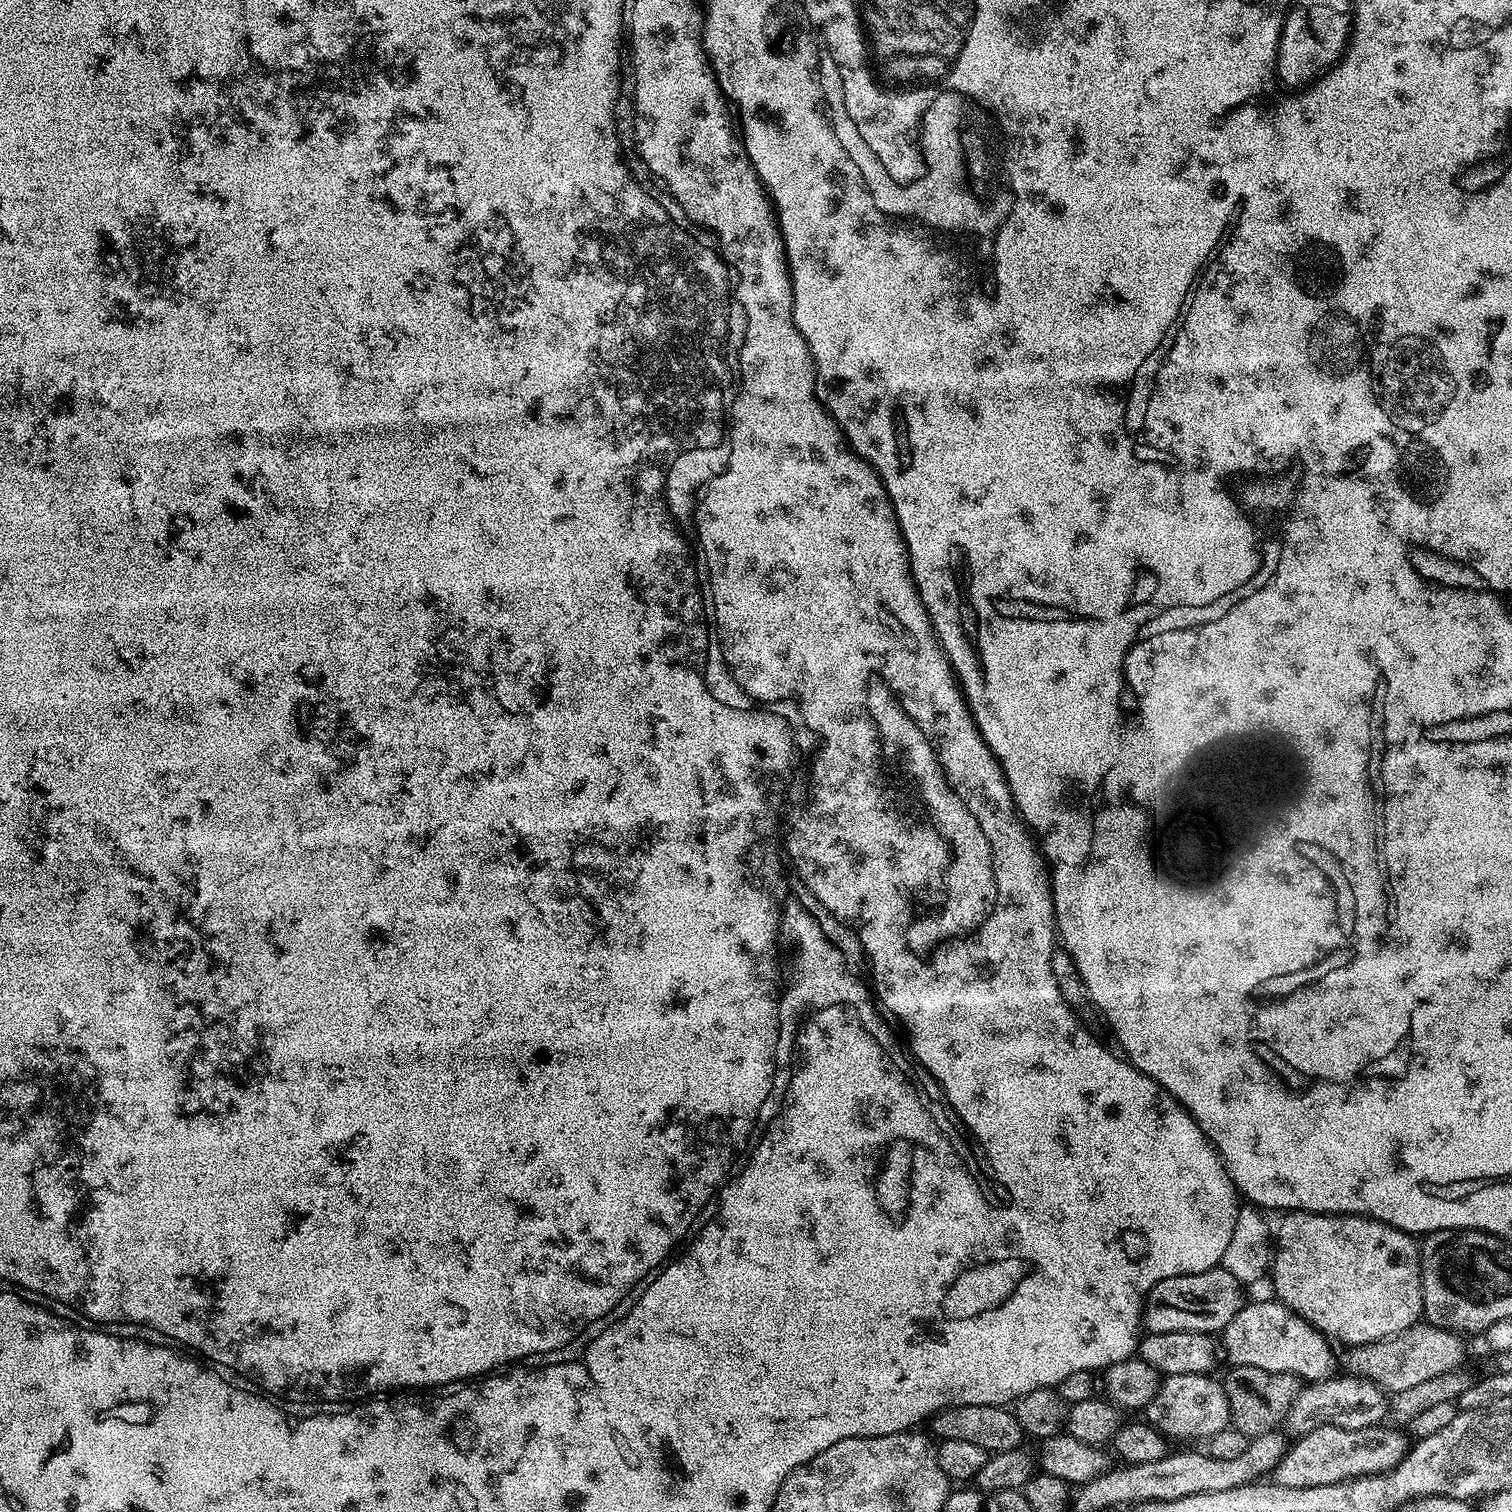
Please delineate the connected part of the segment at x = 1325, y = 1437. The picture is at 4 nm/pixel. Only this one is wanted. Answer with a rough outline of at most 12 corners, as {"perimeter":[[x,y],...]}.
{"perimeter":[[1318,1426],[1287,1445],[1271,1483],[1330,1486],[1393,1468],[1401,1429]]}

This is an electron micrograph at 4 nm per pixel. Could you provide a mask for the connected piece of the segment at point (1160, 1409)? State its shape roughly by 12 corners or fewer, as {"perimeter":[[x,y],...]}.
{"perimeter":[[1202,1372],[1163,1377],[1147,1423],[1169,1441],[1229,1427],[1224,1386]]}

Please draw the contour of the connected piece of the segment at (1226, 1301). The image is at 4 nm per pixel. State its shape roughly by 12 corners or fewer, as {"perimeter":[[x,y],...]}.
{"perimeter":[[1223,1266],[1148,1291],[1148,1332],[1223,1333],[1246,1303]]}

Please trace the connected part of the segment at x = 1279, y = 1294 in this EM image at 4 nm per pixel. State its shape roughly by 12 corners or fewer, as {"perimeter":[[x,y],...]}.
{"perimeter":[[1293,1212],[1275,1299],[1340,1346],[1421,1323],[1420,1244]]}

